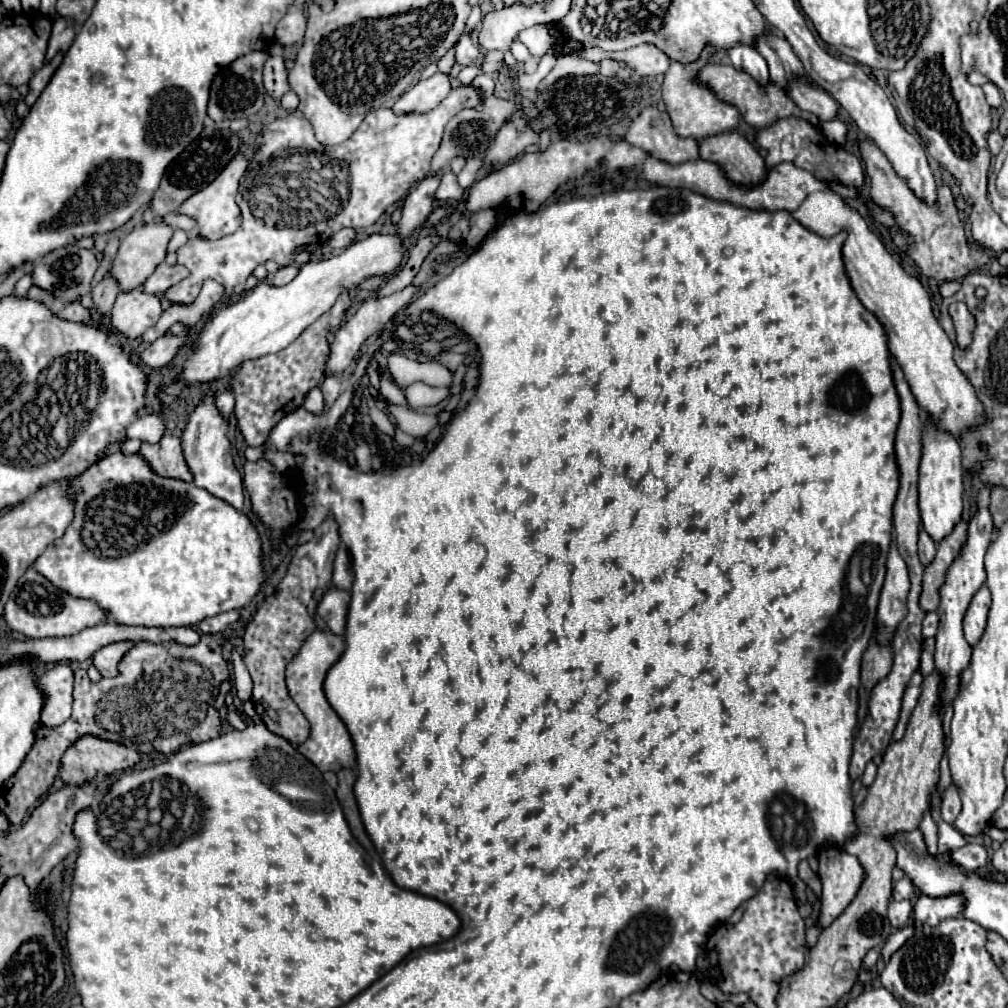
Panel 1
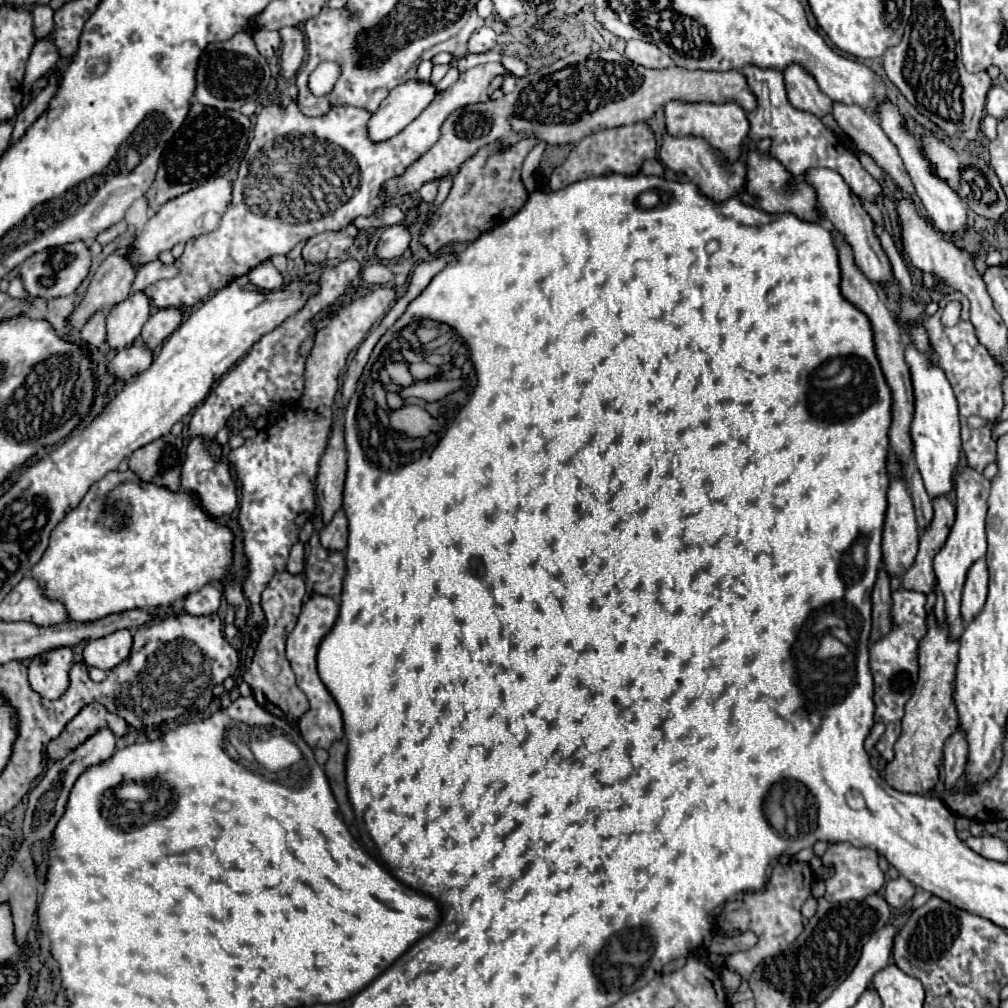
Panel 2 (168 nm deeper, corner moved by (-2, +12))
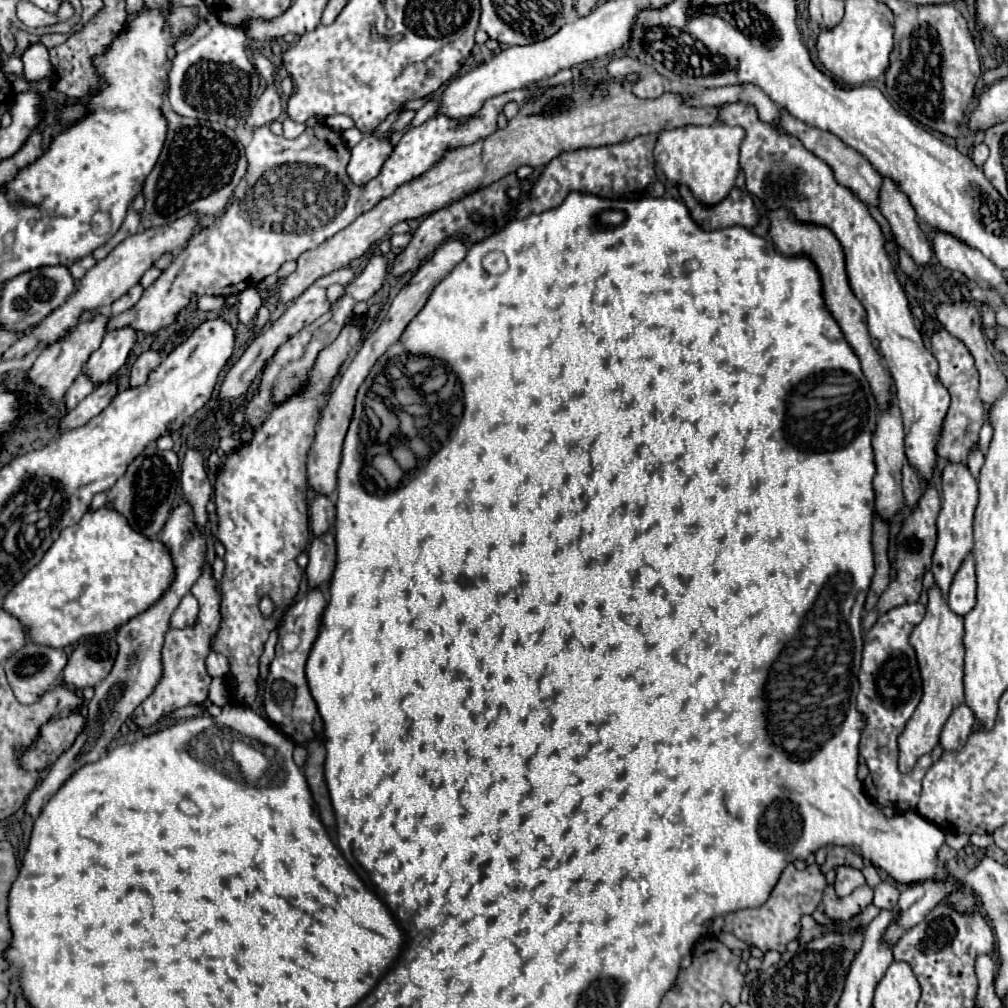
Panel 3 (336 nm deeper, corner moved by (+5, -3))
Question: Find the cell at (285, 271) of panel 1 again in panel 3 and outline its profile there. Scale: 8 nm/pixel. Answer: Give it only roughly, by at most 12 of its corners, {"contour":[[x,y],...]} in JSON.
{"contour":[[246,288],[238,302],[238,322],[250,324],[256,318],[260,292]]}

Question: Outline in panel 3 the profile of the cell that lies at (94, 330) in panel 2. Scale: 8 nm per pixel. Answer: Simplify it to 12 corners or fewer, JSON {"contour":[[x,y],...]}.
{"contour":[[80,374],[66,392],[66,410],[76,408],[94,384]]}

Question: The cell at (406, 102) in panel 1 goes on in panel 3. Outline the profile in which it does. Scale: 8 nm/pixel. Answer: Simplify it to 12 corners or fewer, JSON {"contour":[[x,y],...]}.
{"contour":[[364,136],[350,150],[348,176],[356,186],[376,178],[390,140]]}

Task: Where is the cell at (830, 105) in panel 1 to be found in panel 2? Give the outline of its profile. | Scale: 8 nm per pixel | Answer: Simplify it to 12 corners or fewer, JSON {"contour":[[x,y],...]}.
{"contour":[[833,105],[833,117],[899,189],[913,195],[895,145],[859,105]]}

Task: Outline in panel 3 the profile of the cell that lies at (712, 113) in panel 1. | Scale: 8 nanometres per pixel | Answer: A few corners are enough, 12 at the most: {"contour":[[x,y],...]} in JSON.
{"contour":[[726,124],[658,134],[670,182],[712,206],[734,188],[744,130]]}

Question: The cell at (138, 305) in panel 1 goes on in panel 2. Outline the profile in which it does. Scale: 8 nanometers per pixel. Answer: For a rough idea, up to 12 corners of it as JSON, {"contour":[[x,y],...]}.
{"contour":[[131,293],[107,313],[107,343],[129,347],[149,315],[149,297]]}

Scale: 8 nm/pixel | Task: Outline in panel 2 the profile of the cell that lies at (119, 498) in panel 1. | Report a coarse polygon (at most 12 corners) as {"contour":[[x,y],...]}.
{"contour":[[95,483],[33,577],[71,621],[231,579],[195,493]]}

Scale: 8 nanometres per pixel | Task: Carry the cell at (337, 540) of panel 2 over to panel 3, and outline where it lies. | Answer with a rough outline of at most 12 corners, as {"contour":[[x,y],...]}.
{"contour":[[318,494],[310,504],[310,526],[320,536],[334,524],[332,500]]}

